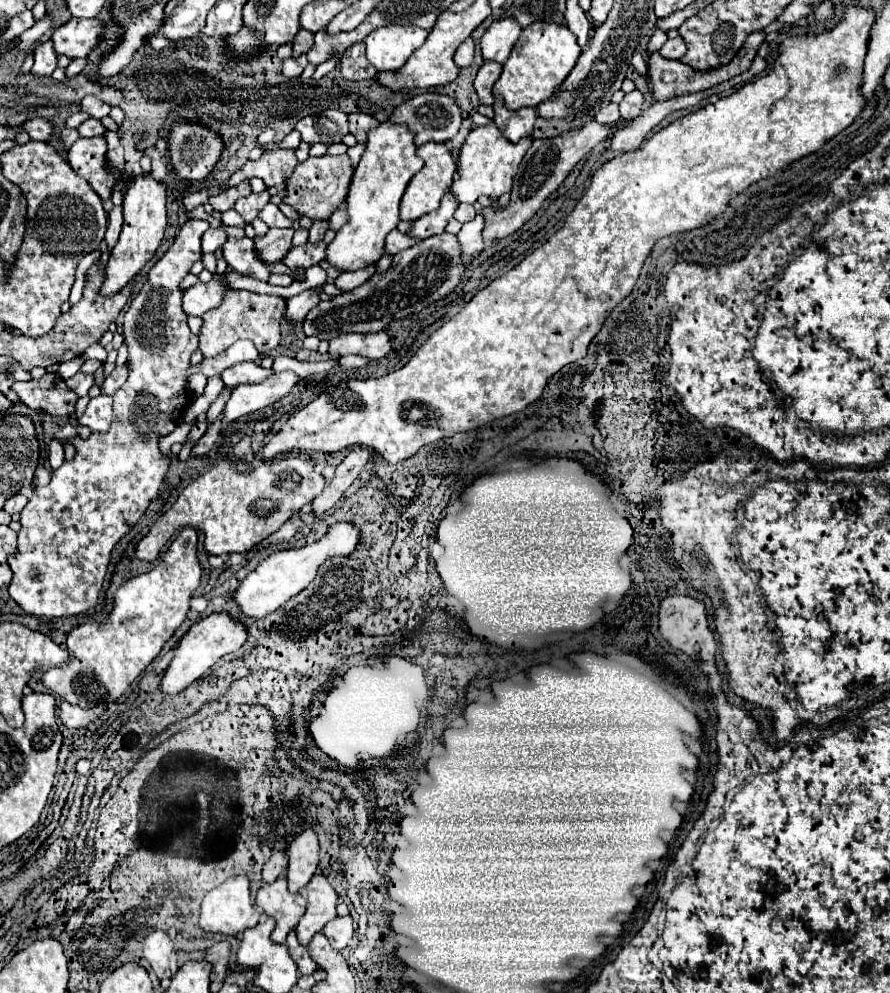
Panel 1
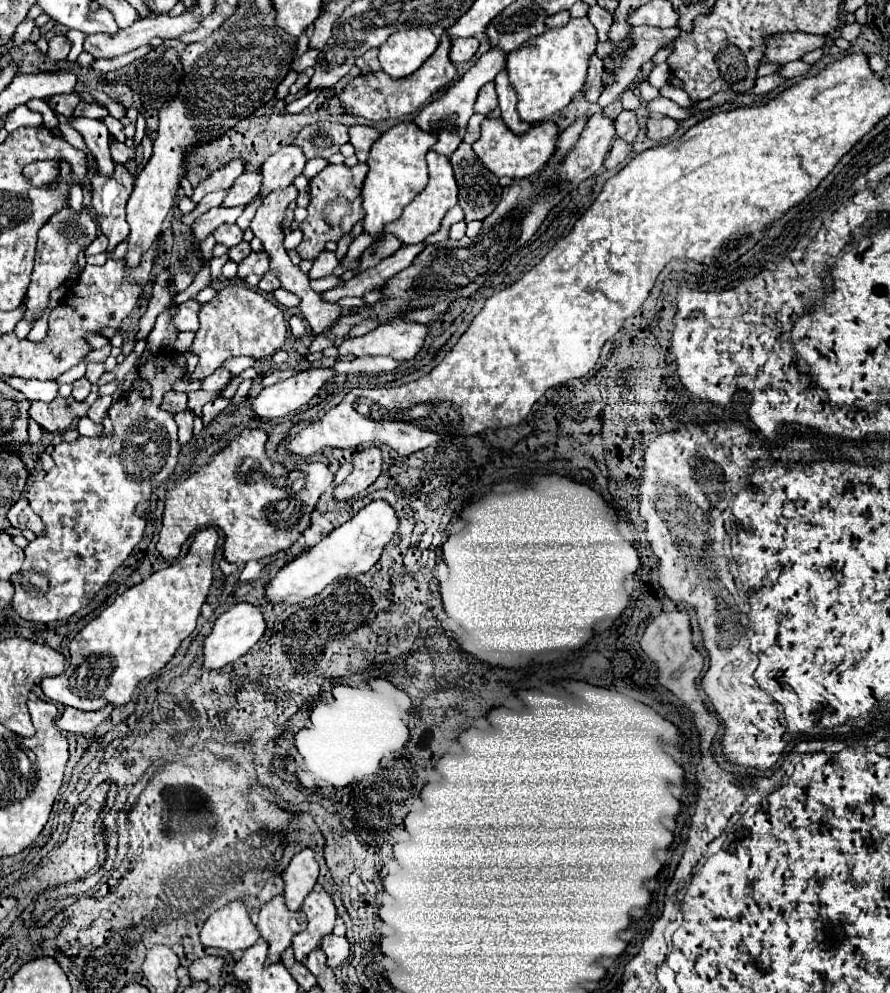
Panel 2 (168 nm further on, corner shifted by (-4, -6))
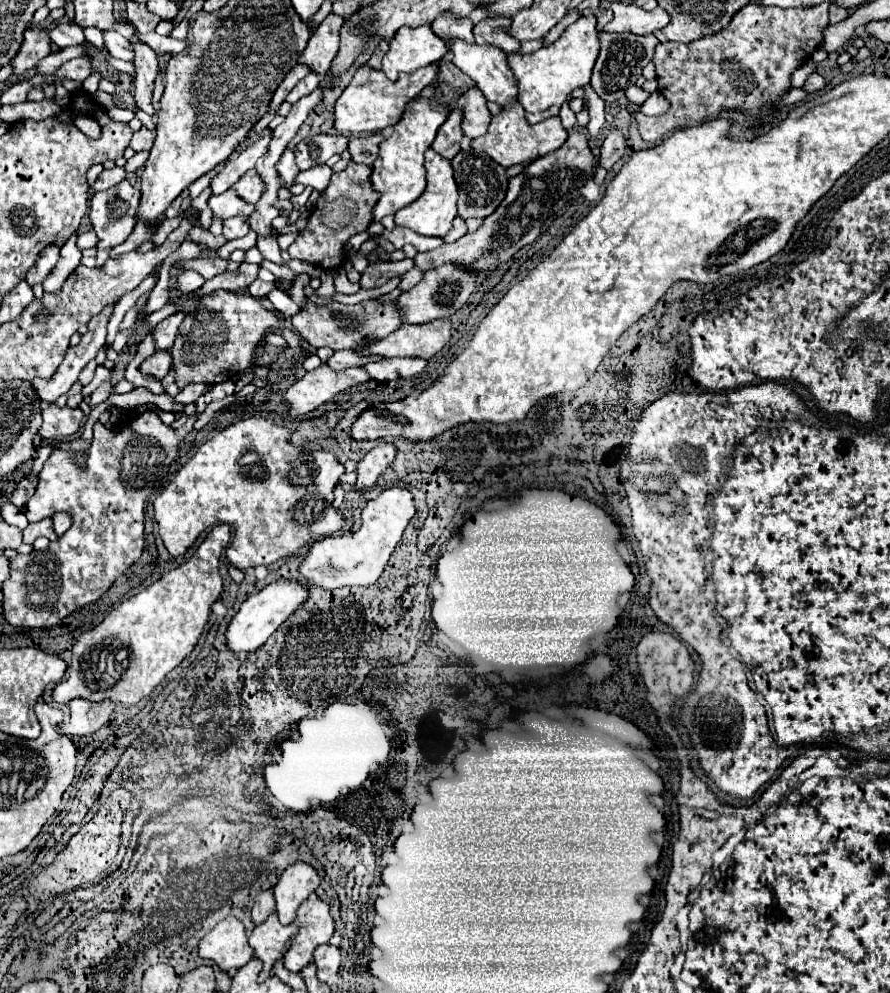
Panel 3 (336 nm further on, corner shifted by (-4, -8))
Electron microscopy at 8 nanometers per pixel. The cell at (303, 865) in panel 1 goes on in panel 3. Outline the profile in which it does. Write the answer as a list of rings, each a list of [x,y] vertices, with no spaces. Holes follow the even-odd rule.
[[[305,862],[291,864],[281,874],[279,882],[273,888],[279,920],[283,924],[291,924],[295,920],[299,904],[307,900],[315,892],[317,886],[319,886],[319,874],[313,866]]]

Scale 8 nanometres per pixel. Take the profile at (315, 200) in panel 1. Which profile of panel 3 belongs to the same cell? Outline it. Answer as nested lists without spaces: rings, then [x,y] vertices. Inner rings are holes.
[[[351,162],[343,172],[331,176],[329,186],[321,192],[315,210],[309,216],[307,228],[289,246],[289,256],[297,260],[311,262],[323,270],[337,270],[345,258],[343,244],[357,232],[363,232],[371,222],[371,210],[377,204],[377,192],[373,192],[369,182],[371,168],[365,164]]]

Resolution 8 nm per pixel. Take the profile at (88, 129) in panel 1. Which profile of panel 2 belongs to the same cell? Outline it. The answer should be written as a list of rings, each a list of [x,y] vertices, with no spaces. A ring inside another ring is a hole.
[[[111,140],[111,154],[113,154],[113,160],[117,164],[127,164],[129,160],[133,160],[137,156],[137,150],[129,148],[117,140]]]

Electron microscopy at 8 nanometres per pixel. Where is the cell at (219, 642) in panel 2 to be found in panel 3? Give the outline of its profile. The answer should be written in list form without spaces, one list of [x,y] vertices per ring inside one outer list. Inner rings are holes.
[[[277,580],[263,590],[251,594],[239,608],[239,612],[233,616],[225,630],[225,640],[227,648],[231,652],[251,652],[267,642],[267,638],[305,602],[307,590],[301,584],[287,582],[287,580]]]

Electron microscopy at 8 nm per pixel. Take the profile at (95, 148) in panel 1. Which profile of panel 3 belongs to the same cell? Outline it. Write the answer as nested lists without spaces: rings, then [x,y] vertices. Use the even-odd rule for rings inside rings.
[[[123,180],[123,192],[121,186],[115,188],[115,198],[111,200],[111,192],[107,192],[107,200],[91,200],[89,218],[97,232],[97,266],[101,268],[103,262],[109,258],[111,248],[125,242],[125,238],[131,234],[135,222],[133,214],[137,210],[139,202],[139,190],[129,184],[129,180]]]

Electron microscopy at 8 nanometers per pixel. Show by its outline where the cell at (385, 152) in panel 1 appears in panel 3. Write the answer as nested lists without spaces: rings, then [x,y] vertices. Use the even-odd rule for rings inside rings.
[[[413,100],[409,108],[405,108],[403,118],[393,126],[393,134],[379,144],[379,156],[377,162],[373,164],[373,190],[379,192],[379,202],[373,208],[373,218],[375,222],[381,222],[381,218],[395,214],[399,208],[409,206],[415,202],[423,192],[425,192],[425,150],[431,146],[435,140],[437,128],[445,122],[449,112],[449,106],[439,106],[439,104],[429,104],[425,100]]]

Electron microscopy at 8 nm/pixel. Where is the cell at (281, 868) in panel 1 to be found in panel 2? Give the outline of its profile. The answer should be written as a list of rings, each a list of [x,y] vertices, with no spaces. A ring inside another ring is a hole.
[[[273,876],[273,878],[269,878],[267,882],[265,882],[265,886],[263,886],[263,890],[259,892],[259,902],[261,904],[265,904],[265,902],[269,902],[271,898],[275,898],[275,896],[281,896],[283,894],[283,880],[281,880],[281,876]]]

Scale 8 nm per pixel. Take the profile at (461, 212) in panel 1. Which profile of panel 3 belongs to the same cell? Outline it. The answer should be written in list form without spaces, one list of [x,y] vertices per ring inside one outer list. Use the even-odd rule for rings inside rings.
[[[461,150],[453,160],[453,170],[455,170],[455,182],[459,186],[459,216],[461,218],[487,218],[489,214],[493,214],[493,210],[501,204],[501,200],[505,198],[507,192],[507,176],[505,170],[501,166],[497,166],[497,162],[493,162],[493,158],[489,158],[487,154],[477,154],[475,150]]]

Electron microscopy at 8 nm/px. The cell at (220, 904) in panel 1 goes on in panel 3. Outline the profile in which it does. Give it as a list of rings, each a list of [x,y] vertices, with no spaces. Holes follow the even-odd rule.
[[[227,916],[199,942],[199,956],[213,960],[221,970],[241,968],[253,958],[245,926],[239,918]]]

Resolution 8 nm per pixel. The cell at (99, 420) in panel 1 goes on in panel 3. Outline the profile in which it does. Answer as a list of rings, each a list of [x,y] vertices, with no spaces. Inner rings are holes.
[[[103,382],[103,384],[101,384],[101,386],[91,394],[89,408],[95,408],[95,406],[103,404],[111,394],[113,394],[113,384],[111,384],[111,382]]]

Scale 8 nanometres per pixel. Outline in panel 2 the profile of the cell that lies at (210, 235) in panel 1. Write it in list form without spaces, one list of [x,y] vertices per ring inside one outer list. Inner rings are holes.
[[[223,224],[213,234],[217,244],[225,244],[225,246],[235,246],[243,240],[243,230],[237,224]]]

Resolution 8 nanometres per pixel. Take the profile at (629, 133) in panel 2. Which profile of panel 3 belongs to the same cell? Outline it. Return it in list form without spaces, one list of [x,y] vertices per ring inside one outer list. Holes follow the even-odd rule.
[[[611,130],[605,138],[605,142],[601,144],[599,164],[605,166],[607,170],[611,170],[623,158],[625,146],[627,146],[627,138],[623,136],[623,132],[621,130]]]

